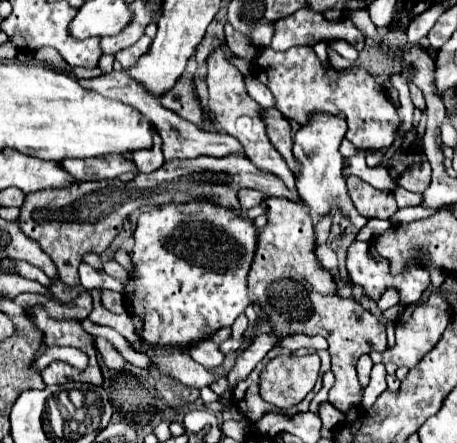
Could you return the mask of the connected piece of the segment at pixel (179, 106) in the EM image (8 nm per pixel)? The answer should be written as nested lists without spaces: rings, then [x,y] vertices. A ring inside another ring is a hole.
[[[184,72],[178,78],[178,82],[174,84],[174,88],[160,98],[160,104],[164,108],[176,112],[180,118],[196,124],[200,130],[216,132],[214,122],[210,120],[208,112],[200,104],[200,98],[196,94],[196,84],[194,82],[196,82],[194,74],[192,72]]]

